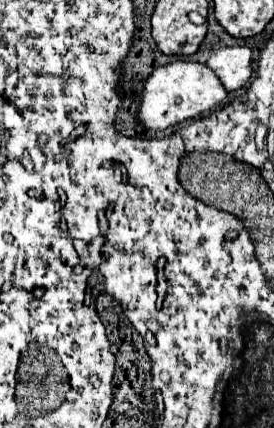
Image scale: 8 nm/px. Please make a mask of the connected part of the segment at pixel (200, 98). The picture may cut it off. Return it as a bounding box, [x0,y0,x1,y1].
[138,59,228,131]

